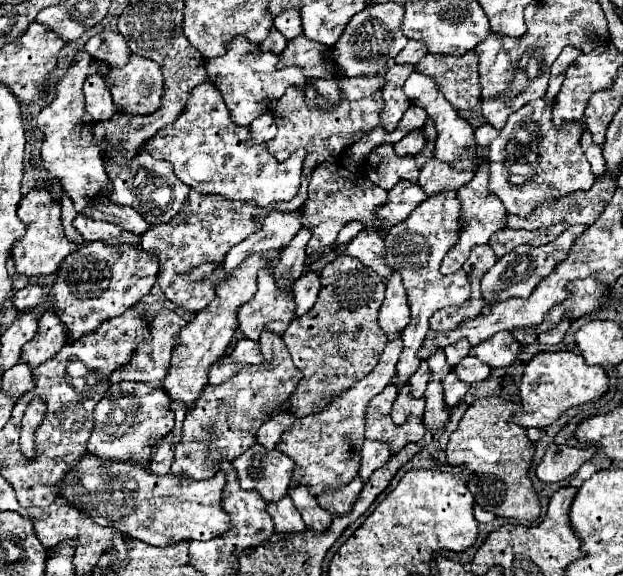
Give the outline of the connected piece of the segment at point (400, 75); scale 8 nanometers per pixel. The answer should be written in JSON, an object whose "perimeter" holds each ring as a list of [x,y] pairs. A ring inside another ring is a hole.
{"perimeter":[[[395,64],[389,68],[389,72],[385,76],[385,86],[381,88],[385,108],[379,114],[381,116],[379,126],[383,126],[387,132],[393,132],[397,128],[399,120],[411,106],[409,98],[403,92],[403,84],[411,72],[413,72],[413,66],[409,66],[409,64]]]}

